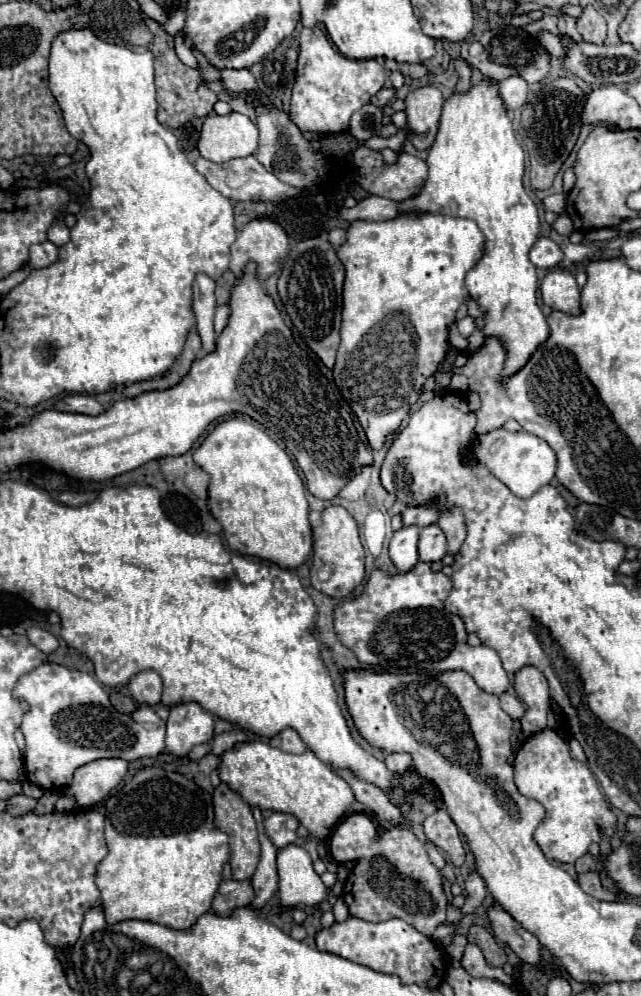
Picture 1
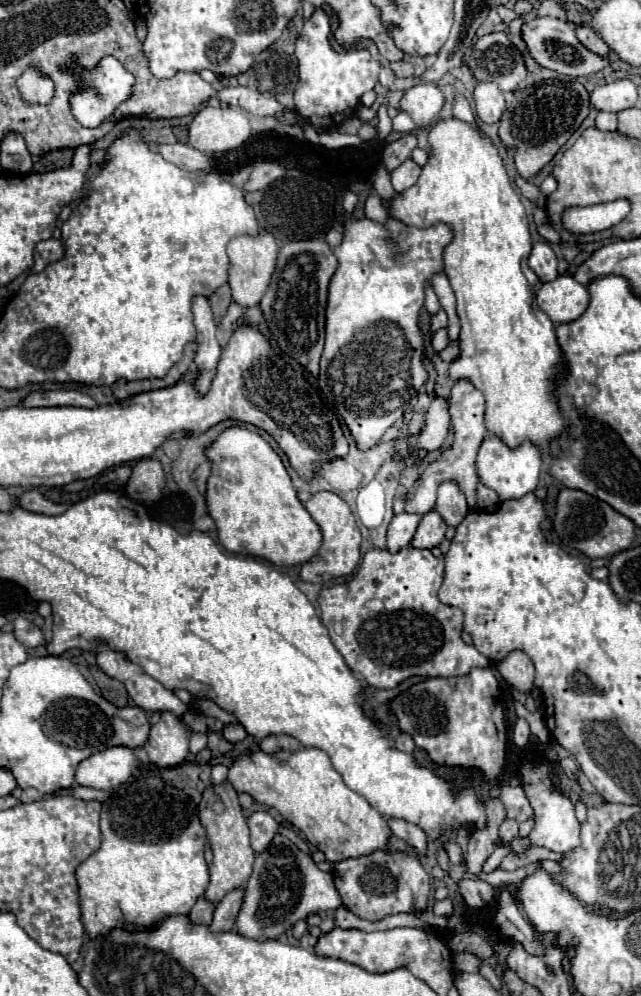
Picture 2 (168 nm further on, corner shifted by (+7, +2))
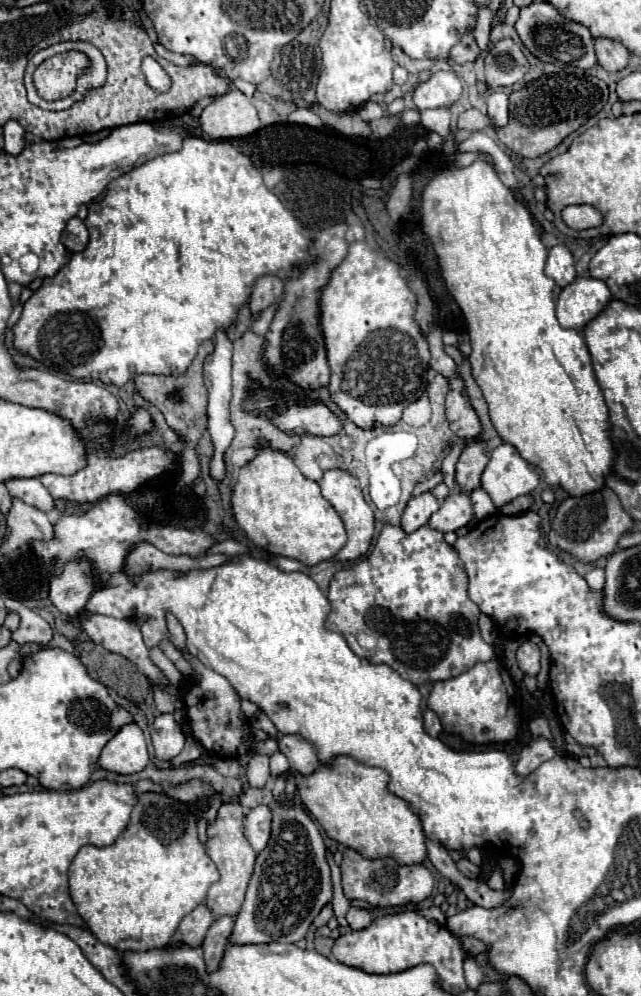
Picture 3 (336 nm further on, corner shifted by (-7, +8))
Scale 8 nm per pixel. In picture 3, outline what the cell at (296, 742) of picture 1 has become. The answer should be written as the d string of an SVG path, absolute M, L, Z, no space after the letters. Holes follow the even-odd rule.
M294 734L282 736L278 740L278 744L280 744L280 752L286 754L290 768L294 772L306 776L306 774L312 774L320 766L318 756L314 752L314 746L306 740L302 740L300 736L294 736Z

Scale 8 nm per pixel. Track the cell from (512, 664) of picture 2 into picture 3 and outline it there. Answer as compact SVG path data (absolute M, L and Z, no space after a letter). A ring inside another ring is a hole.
M526 640L520 644L516 652L516 660L524 674L536 676L540 672L540 648L532 640Z

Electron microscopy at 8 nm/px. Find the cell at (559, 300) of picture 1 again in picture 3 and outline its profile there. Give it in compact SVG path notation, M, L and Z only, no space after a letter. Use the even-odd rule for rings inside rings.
M576 278L568 284L556 302L556 316L564 328L584 330L612 300L608 286L594 278Z

